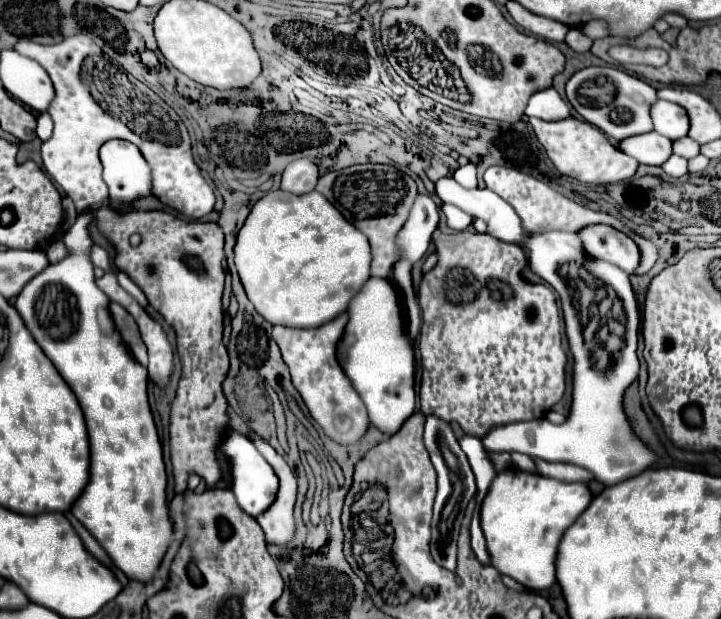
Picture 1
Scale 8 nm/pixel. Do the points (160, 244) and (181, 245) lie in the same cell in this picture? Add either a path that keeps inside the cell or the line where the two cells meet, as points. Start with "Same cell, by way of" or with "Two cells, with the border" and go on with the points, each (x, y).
Same cell, by way of (171, 249)

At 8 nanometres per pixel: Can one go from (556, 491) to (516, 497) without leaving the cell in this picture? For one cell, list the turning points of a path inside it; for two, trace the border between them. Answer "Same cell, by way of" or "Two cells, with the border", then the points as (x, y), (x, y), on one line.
Same cell, by way of (536, 495)

